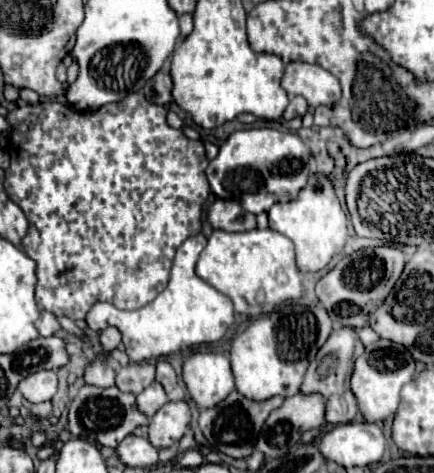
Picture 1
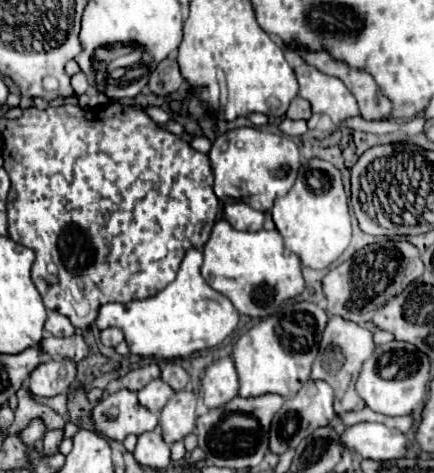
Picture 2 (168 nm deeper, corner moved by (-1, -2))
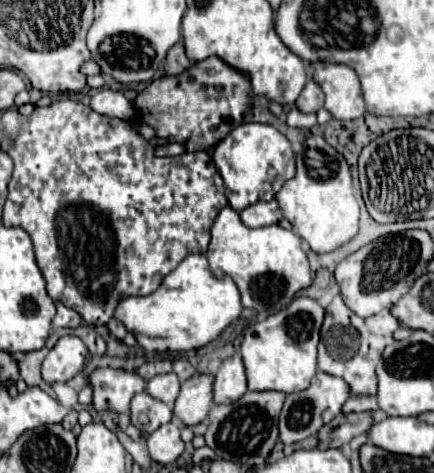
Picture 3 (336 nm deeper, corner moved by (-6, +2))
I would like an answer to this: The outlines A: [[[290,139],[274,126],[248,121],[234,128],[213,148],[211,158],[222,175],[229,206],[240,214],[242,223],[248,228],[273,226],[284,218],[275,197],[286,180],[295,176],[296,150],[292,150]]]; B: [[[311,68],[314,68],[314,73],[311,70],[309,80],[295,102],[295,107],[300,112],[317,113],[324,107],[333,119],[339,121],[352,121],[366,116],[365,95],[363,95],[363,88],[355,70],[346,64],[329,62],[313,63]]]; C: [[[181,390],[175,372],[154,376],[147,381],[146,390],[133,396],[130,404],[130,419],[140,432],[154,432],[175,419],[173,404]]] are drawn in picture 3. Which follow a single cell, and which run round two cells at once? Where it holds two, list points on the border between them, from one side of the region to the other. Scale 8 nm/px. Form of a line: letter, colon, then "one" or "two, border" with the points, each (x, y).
A: two, border (274, 199), (256, 201), (246, 206), (239, 213)
B: two, border (310, 75), (323, 92), (324, 106)
C: two, border (145, 392), (159, 399), (172, 406)

